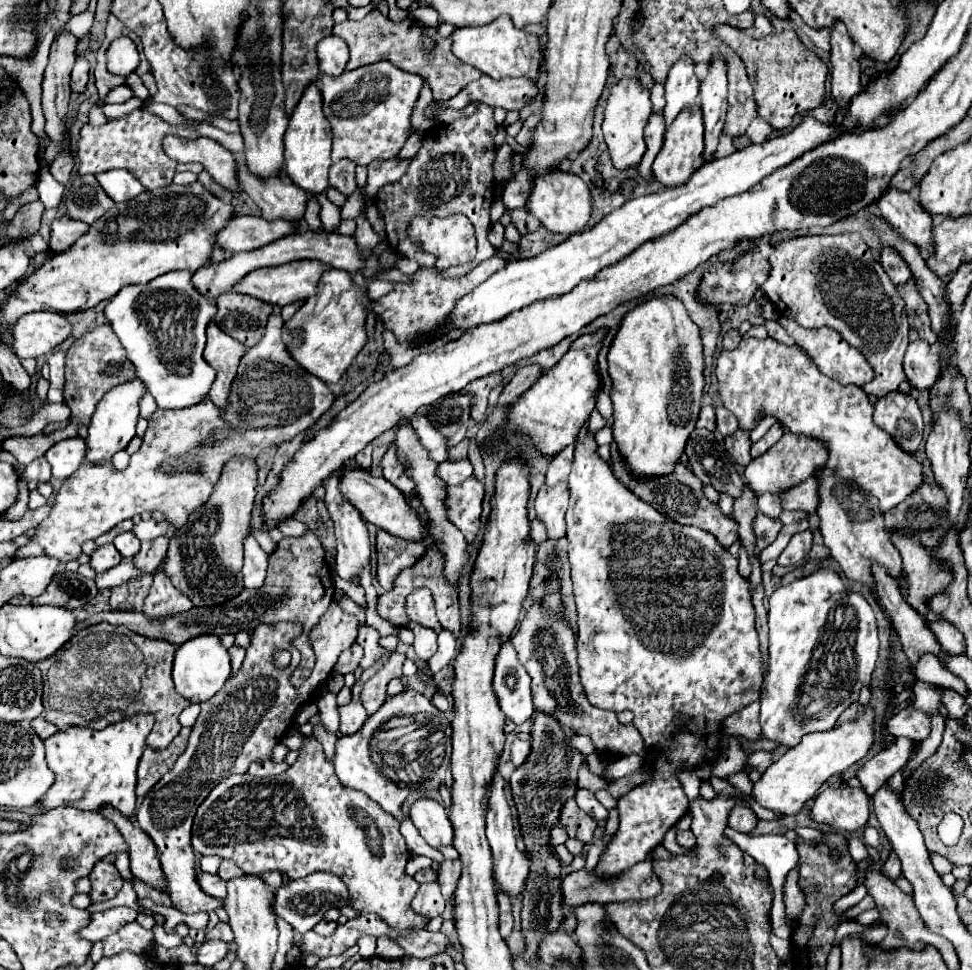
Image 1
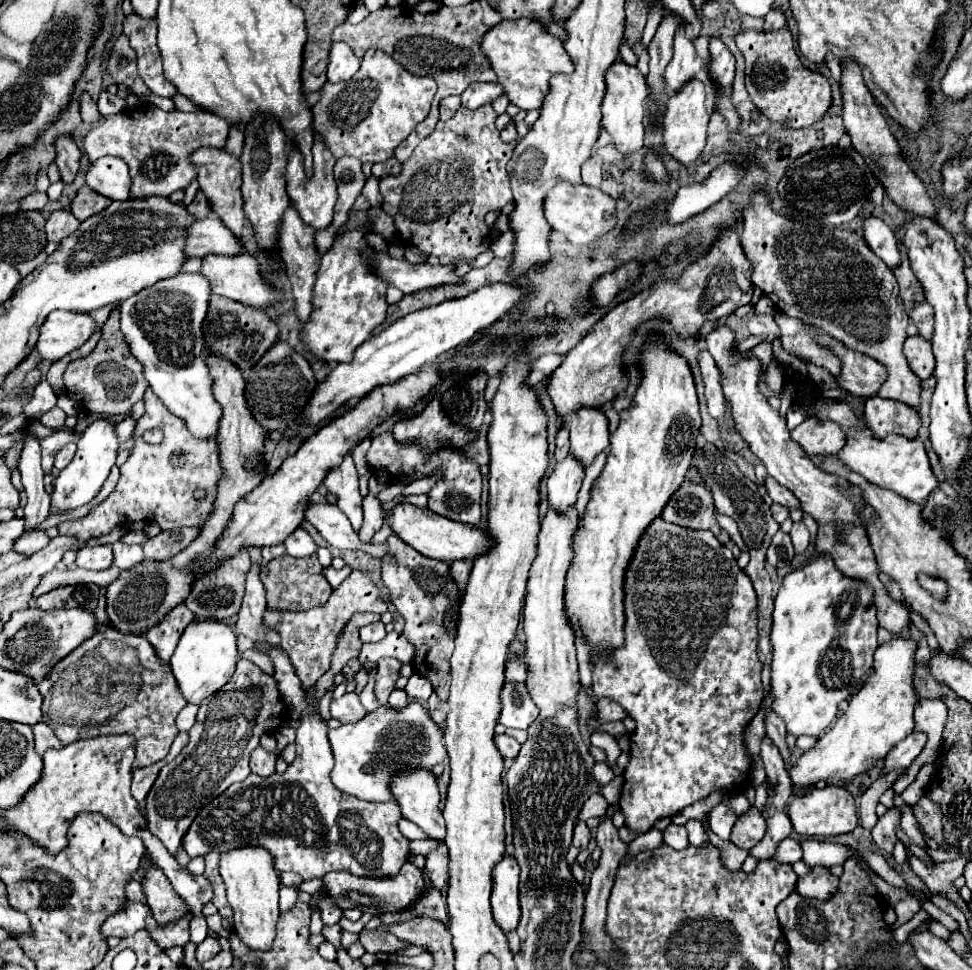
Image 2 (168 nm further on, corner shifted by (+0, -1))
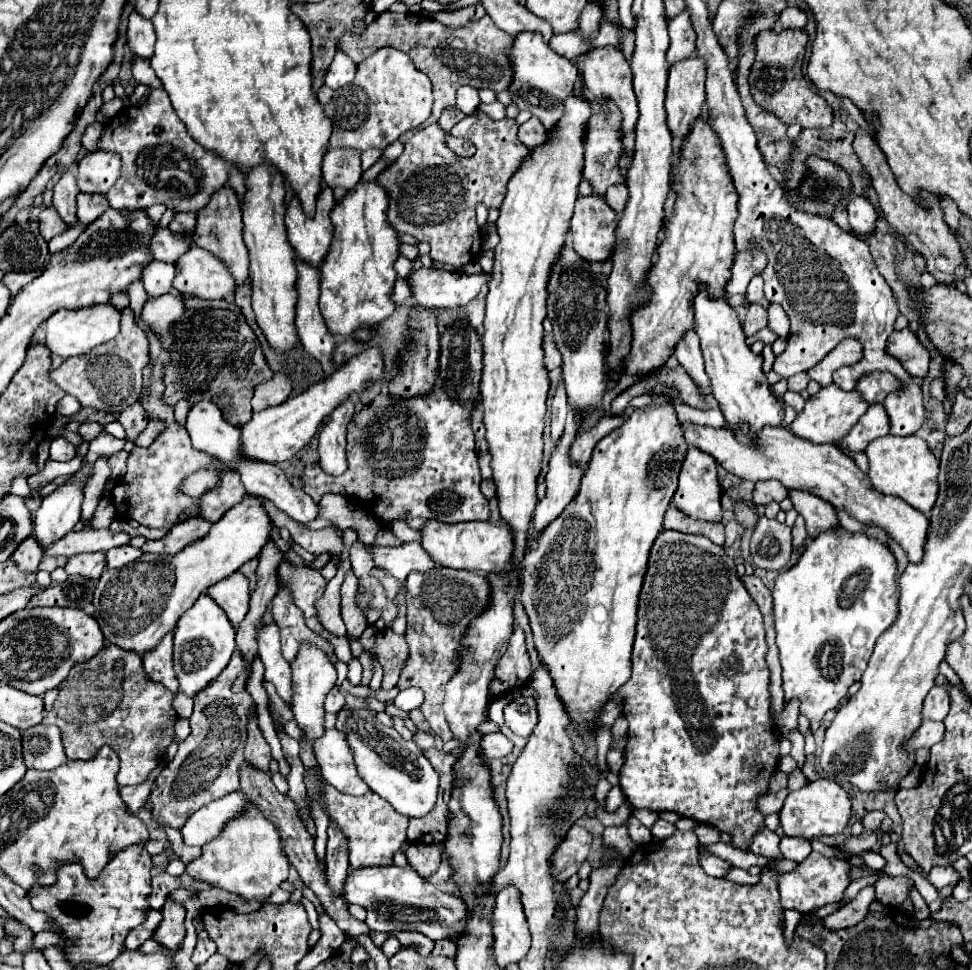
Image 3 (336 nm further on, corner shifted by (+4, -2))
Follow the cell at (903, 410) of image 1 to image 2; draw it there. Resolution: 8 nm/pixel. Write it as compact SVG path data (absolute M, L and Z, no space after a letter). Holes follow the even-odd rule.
M868 398L864 410L866 426L872 430L872 436L884 440L888 434L900 434L906 438L916 438L920 428L920 416L914 408L900 404L896 400Z

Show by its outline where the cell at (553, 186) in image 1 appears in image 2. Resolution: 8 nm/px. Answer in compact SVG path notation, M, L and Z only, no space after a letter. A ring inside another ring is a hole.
M558 184L554 186L554 190L550 190L548 198L544 200L544 216L548 224L556 232L564 234L572 244L592 246L602 234L610 232L616 226L616 204L608 194L604 194L598 188L590 188L584 184Z

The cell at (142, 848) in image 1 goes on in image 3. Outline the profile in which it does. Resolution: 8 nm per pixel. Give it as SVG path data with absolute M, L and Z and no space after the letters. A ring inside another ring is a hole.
M170 897L166 899L164 907L162 907L162 921L156 927L156 933L152 935L158 943L162 943L164 947L176 951L184 939L184 917L186 917L186 909L184 905L172 901Z

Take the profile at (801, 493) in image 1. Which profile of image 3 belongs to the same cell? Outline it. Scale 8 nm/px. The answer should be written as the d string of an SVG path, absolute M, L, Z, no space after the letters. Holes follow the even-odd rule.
M758 481L754 487L754 503L756 505L766 505L770 501L780 503L782 499L788 497L788 489L780 485L780 481Z

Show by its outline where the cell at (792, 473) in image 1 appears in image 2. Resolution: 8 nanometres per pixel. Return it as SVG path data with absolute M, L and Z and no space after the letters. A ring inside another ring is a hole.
M806 418L792 430L792 440L802 446L804 452L814 454L838 454L846 444L844 430L832 420Z

